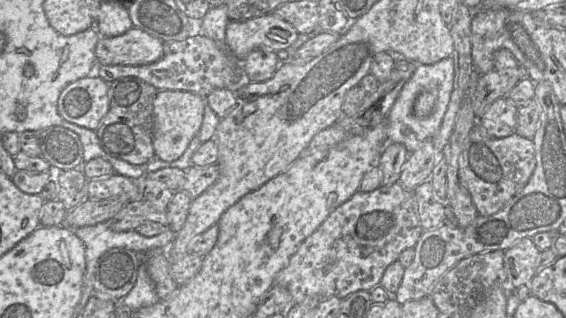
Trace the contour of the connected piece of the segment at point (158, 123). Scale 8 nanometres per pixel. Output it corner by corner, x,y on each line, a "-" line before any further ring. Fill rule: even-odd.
159,90
153,108
153,147
155,156
165,162
179,159
198,134
203,121
205,97
189,91

